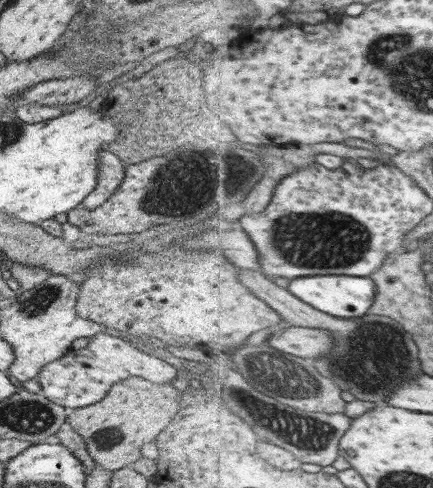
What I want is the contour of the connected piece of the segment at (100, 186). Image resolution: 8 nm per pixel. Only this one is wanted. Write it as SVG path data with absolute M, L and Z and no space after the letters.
M103 148L99 149L96 155L98 156L96 183L81 202L81 206L85 207L86 210L101 205L105 199L114 193L114 190L124 179L125 165L118 156L115 156L115 153L107 152Z

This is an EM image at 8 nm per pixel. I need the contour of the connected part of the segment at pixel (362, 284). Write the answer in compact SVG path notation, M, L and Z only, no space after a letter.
M318 275L293 279L288 288L294 296L303 300L309 306L317 308L329 316L340 319L352 319L369 315L378 296L378 286L370 277L348 275Z

